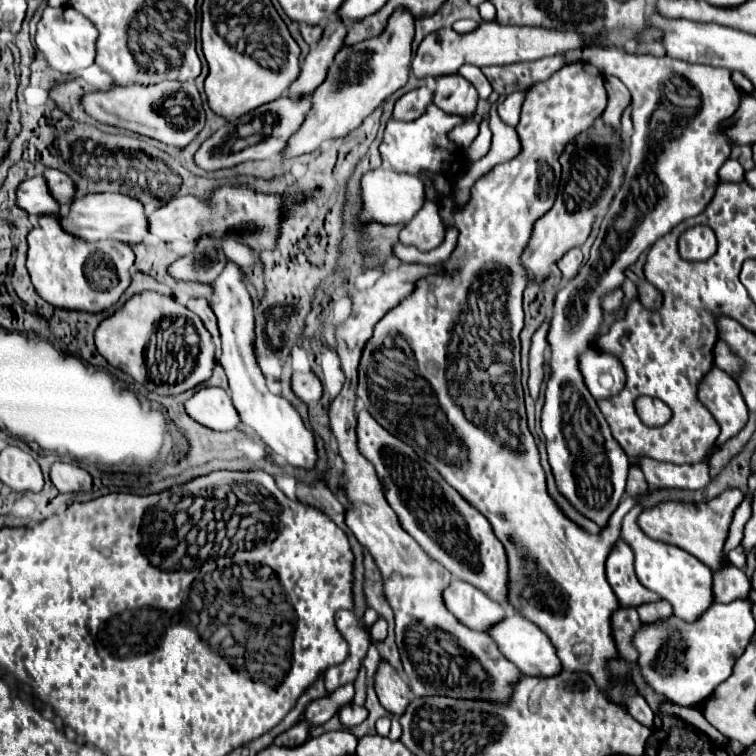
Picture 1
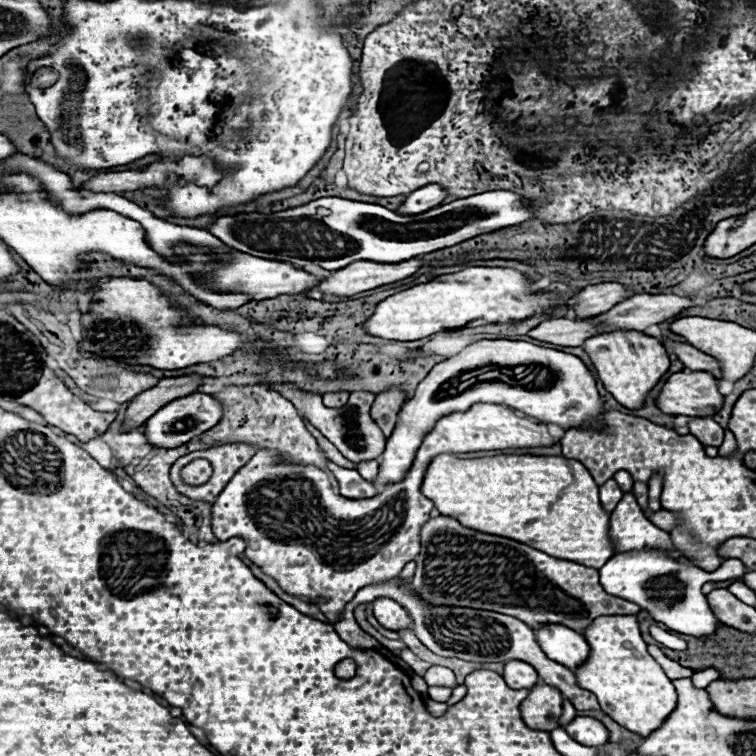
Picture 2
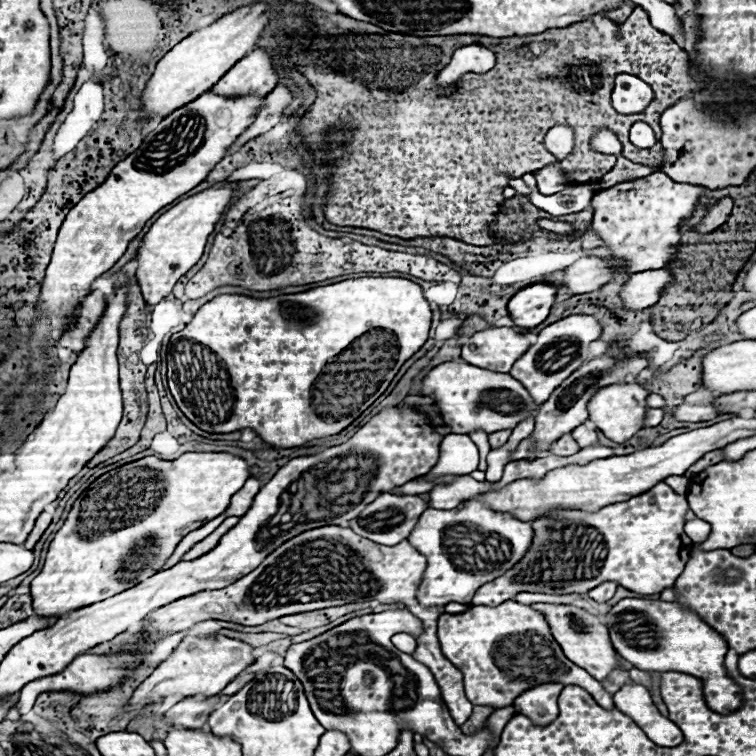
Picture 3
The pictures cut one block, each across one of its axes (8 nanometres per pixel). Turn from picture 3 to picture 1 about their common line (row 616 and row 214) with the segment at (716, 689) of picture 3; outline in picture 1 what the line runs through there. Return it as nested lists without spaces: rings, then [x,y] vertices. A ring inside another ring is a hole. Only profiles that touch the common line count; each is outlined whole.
[[[588,48],[582,52],[582,60],[596,66],[604,76],[620,78],[632,94],[632,122],[634,134],[630,138],[630,164],[626,168],[626,178],[618,194],[614,196],[610,210],[606,212],[598,238],[592,246],[588,262],[580,268],[578,276],[564,284],[556,294],[554,316],[548,332],[548,342],[552,348],[552,376],[546,386],[544,408],[542,408],[542,432],[546,436],[548,462],[552,466],[558,492],[586,518],[604,528],[618,508],[618,502],[626,488],[628,478],[628,456],[620,444],[610,434],[610,428],[586,390],[580,370],[578,354],[592,348],[592,340],[602,322],[600,300],[606,292],[618,288],[624,282],[624,270],[638,260],[638,256],[650,248],[658,238],[666,236],[680,222],[698,216],[710,204],[716,186],[720,184],[718,170],[728,160],[732,150],[732,140],[720,132],[720,124],[728,120],[740,106],[742,92],[732,82],[732,72],[726,68],[708,68],[704,64],[688,64],[674,60],[670,56],[658,58],[654,54],[630,54],[626,48]]]

